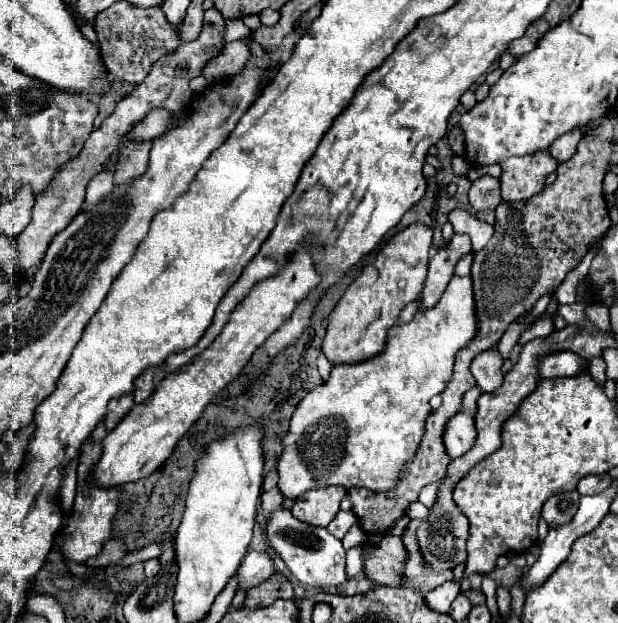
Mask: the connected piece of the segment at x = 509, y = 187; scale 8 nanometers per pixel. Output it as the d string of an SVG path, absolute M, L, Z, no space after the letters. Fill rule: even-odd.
M539 150L531 156L505 158L501 162L501 200L519 202L529 200L543 190L545 178L555 172L559 162L551 156L549 150Z

